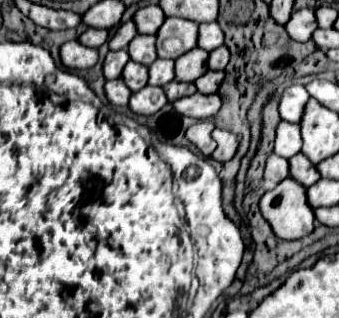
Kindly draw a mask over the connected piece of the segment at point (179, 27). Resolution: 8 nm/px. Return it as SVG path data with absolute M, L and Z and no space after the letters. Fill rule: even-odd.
M167 17L163 21L163 27L157 31L157 55L163 59L177 59L189 49L197 47L197 27L199 25L193 21Z

